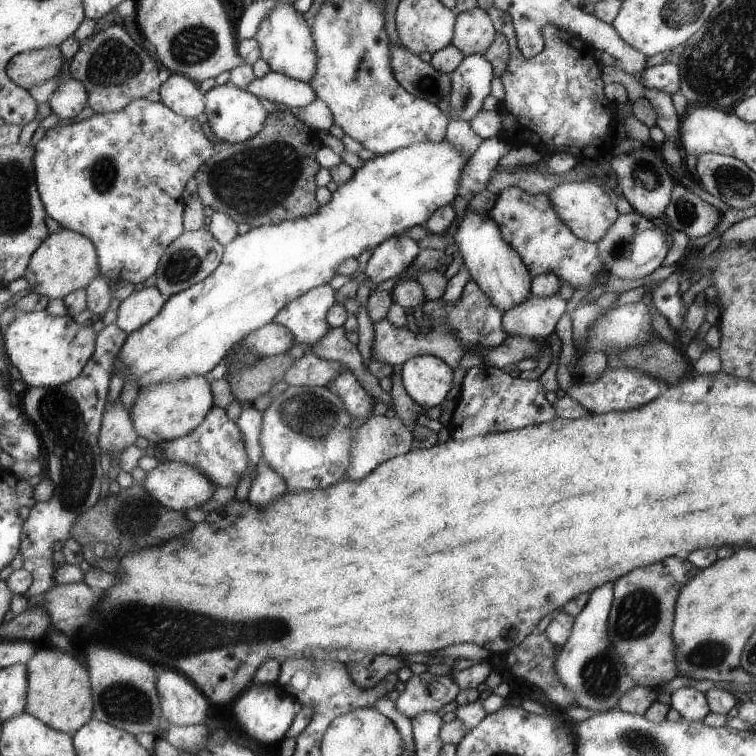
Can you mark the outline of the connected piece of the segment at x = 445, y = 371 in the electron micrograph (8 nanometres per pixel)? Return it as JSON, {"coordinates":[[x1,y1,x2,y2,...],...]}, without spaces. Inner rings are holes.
{"coordinates":[[418,355,407,360,399,370,406,392,427,410,448,396,454,376,452,369,437,356]]}

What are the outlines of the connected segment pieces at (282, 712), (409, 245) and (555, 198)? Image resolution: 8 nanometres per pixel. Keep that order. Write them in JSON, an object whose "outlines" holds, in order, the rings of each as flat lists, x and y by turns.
{"outlines":[[[261,684,249,687,244,694,233,704,234,712,238,718,239,724,245,731,256,739,260,744,278,744,284,740,286,730,292,726,294,716,298,710,304,707,300,699,295,695,288,694,282,687,277,684]],[[408,236,387,238,382,244,373,249,374,253,366,262,366,268,363,272,371,283,379,282,382,286,384,286,384,280,394,278,404,272,408,266,412,266,418,252,422,252,420,248,416,248,416,240,408,238]],[[592,181,560,182,556,188,550,190,549,196,552,208,563,219,564,224,570,228,572,234,589,243,597,243,600,238,604,238,604,234,619,217,614,202,604,192,604,188,600,188,600,185]]]}

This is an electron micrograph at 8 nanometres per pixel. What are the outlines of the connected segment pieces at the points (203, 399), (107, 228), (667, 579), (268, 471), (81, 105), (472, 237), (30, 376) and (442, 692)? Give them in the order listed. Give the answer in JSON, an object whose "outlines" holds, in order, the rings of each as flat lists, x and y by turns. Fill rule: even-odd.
{"outlines":[[[189,376,168,384,154,384,139,388,131,417,140,437,152,444,162,444,182,438,196,430,214,408,211,382,205,376]],[[145,98,135,99,130,105,116,112,95,113,92,117,66,126,52,127,48,129,46,138,36,145,36,172,39,179,39,191,49,215,57,220,64,228,88,235,100,250,100,266,102,275,107,280,116,282,128,282,136,286,144,282,148,276,155,274,159,269,160,258,168,249,172,241,175,241,185,230,182,228,182,214,184,214,184,200,182,190,190,176,199,172,204,162,208,162,216,154,216,144,205,126,202,126,197,119,188,118,176,114,171,107,167,107,161,100,152,102]],[[676,556,668,562,636,568,632,574,616,580,616,606,612,606,608,620,608,636,618,658,627,666,628,676,643,686,660,690,679,673,676,670,676,644,672,638,675,624,675,606,680,593,699,573,688,560]],[[261,461,256,466,255,472,247,497,254,506,264,508,279,498,280,494,287,492,287,483,284,482,284,478,276,474,276,470,272,470,266,462]],[[71,78,60,85,50,103,59,118,76,118,91,106,90,93,84,82]],[[467,208,464,214,455,217,454,235,448,238,460,252,463,266,468,268,471,278,476,281,482,292,492,300,492,304,500,312,508,312,522,302,526,302,531,295,532,277,526,263,520,258,506,240,500,230,499,223,491,217,490,212,480,214,476,210]],[[47,310,22,314,4,330,7,352,28,387,58,387,76,380,97,350,99,333,94,326,78,324,69,314,57,316]],[[425,671,413,674,405,684,405,690,399,694,395,707,408,718,416,718,420,712,436,713,442,706,455,700,461,690,450,673,439,676]]]}

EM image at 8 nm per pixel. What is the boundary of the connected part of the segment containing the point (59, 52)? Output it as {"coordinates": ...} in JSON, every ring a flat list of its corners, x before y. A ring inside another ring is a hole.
{"coordinates":[[46,47,18,54,8,66,8,75,16,84,31,91,52,78,58,78,67,57,61,47]]}

